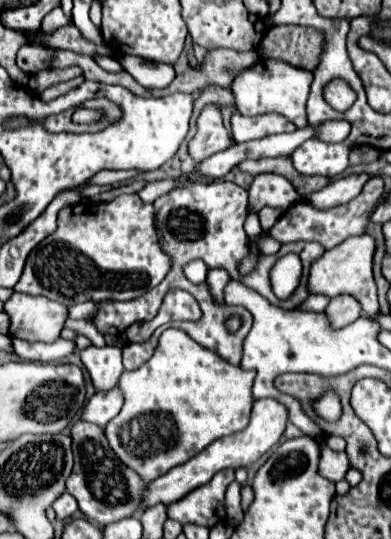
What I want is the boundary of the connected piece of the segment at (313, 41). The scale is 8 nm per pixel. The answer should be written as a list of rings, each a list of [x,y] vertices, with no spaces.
[[[300,25],[270,27],[258,47],[262,57],[282,59],[294,67],[314,71],[324,49],[324,33]]]

